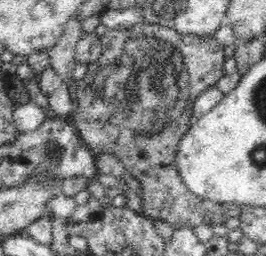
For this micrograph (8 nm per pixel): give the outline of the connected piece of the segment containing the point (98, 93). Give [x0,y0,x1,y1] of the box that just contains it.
[70,22,241,229]

